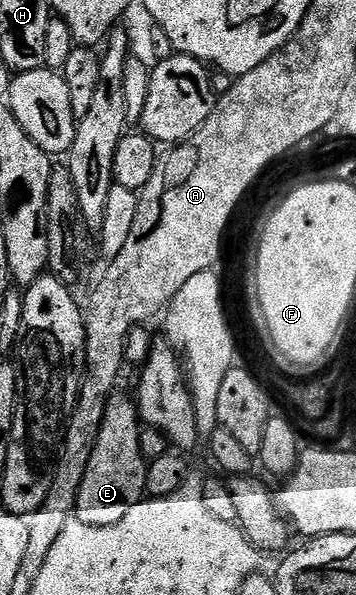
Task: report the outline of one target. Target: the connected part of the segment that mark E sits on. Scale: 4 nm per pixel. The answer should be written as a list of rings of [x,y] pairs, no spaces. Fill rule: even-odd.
[[[115,395],[108,400],[107,410],[103,416],[103,426],[99,429],[97,443],[93,447],[93,455],[89,459],[89,467],[85,471],[85,479],[81,479],[81,491],[77,495],[74,516],[81,523],[89,523],[93,527],[105,527],[125,519],[131,508],[138,501],[144,500],[147,492],[147,466],[149,464],[141,451],[139,434],[141,418],[134,400]]]

